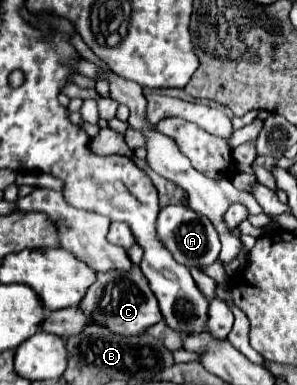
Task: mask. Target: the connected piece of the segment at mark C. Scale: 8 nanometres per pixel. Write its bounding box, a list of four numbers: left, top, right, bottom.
[80,265,162,335]

